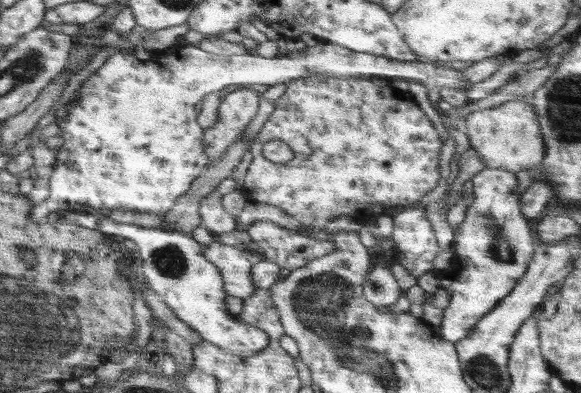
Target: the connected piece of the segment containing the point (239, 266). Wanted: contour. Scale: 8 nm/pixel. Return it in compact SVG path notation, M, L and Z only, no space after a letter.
M215 238L203 248L203 254L219 268L227 295L244 300L257 290L251 278L252 263L239 246L223 244Z

